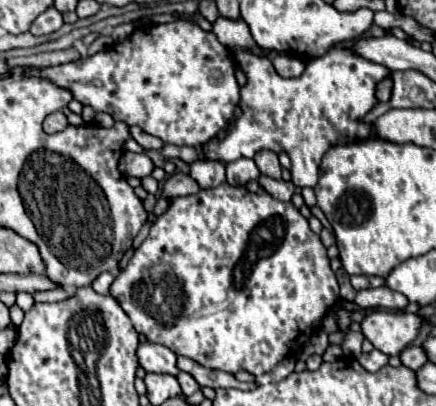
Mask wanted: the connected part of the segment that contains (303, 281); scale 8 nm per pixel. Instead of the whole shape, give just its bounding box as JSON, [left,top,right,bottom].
[110,184,340,376]

